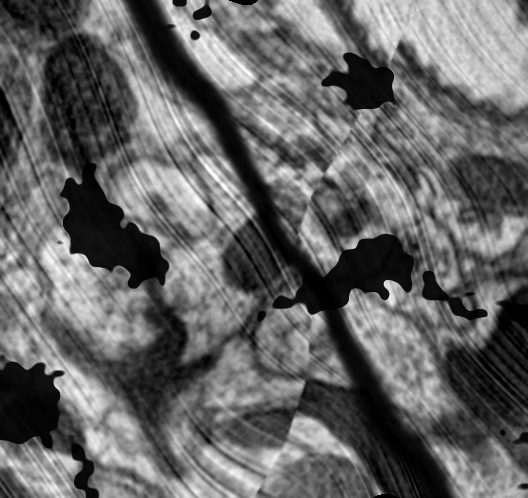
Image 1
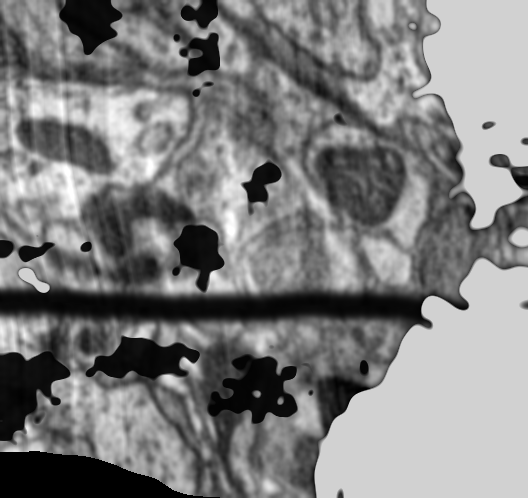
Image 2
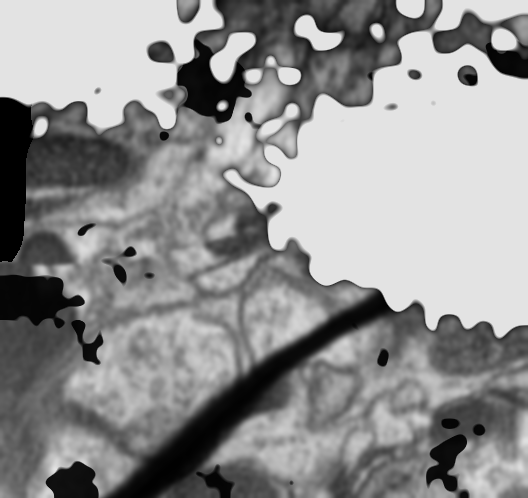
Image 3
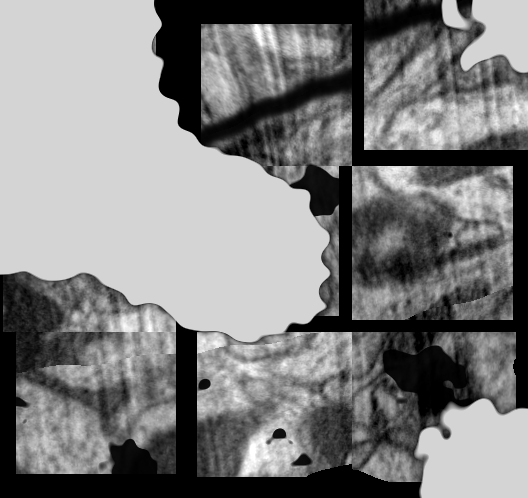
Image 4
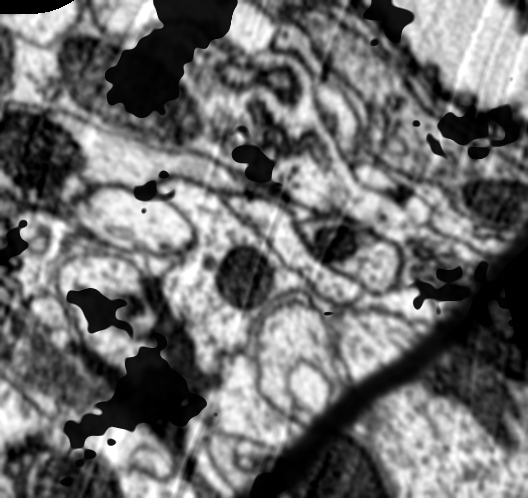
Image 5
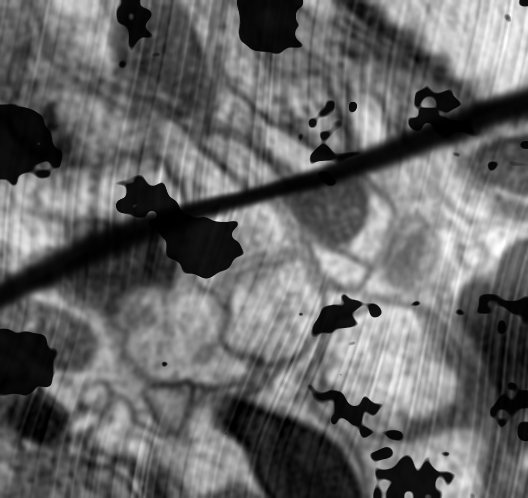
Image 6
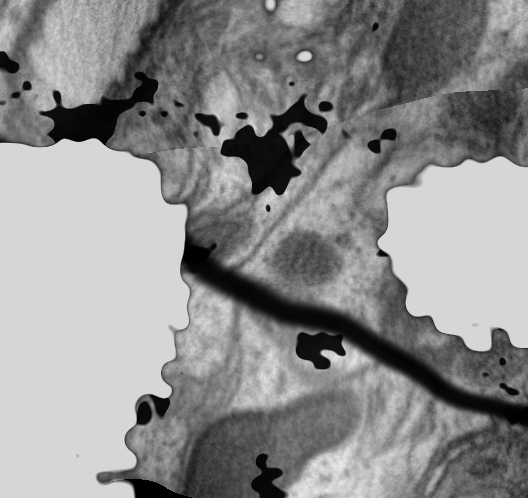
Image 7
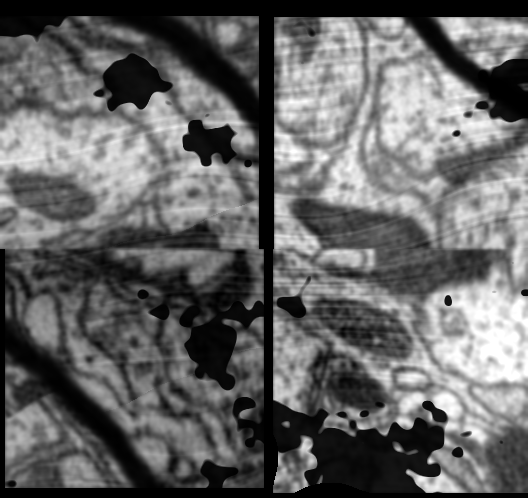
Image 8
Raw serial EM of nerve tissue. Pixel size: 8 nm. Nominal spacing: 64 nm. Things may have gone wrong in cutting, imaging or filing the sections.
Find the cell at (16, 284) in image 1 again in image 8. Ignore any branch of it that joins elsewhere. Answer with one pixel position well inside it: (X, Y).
(337, 257)

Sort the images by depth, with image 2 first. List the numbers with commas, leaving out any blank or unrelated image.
2, 4, 8, 6, 3, 7, 5, 1

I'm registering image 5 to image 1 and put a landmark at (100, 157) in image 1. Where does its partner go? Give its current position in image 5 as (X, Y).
(76, 204)

